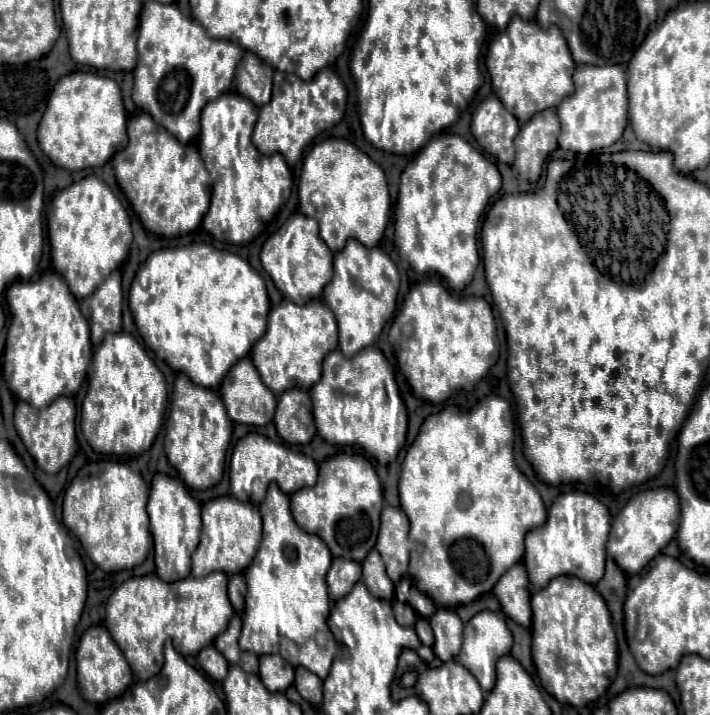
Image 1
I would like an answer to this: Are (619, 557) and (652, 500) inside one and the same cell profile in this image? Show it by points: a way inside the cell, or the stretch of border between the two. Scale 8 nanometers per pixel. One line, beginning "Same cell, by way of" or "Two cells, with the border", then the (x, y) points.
Same cell, by way of (632, 536), (644, 518), (649, 500)

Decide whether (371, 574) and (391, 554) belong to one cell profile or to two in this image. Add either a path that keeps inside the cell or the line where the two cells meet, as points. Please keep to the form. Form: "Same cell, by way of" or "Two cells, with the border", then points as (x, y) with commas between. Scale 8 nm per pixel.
Two cells, with the border (375, 548), (380, 552), (382, 561), (385, 563), (386, 573), (388, 574), (388, 577), (393, 581), (394, 584)

